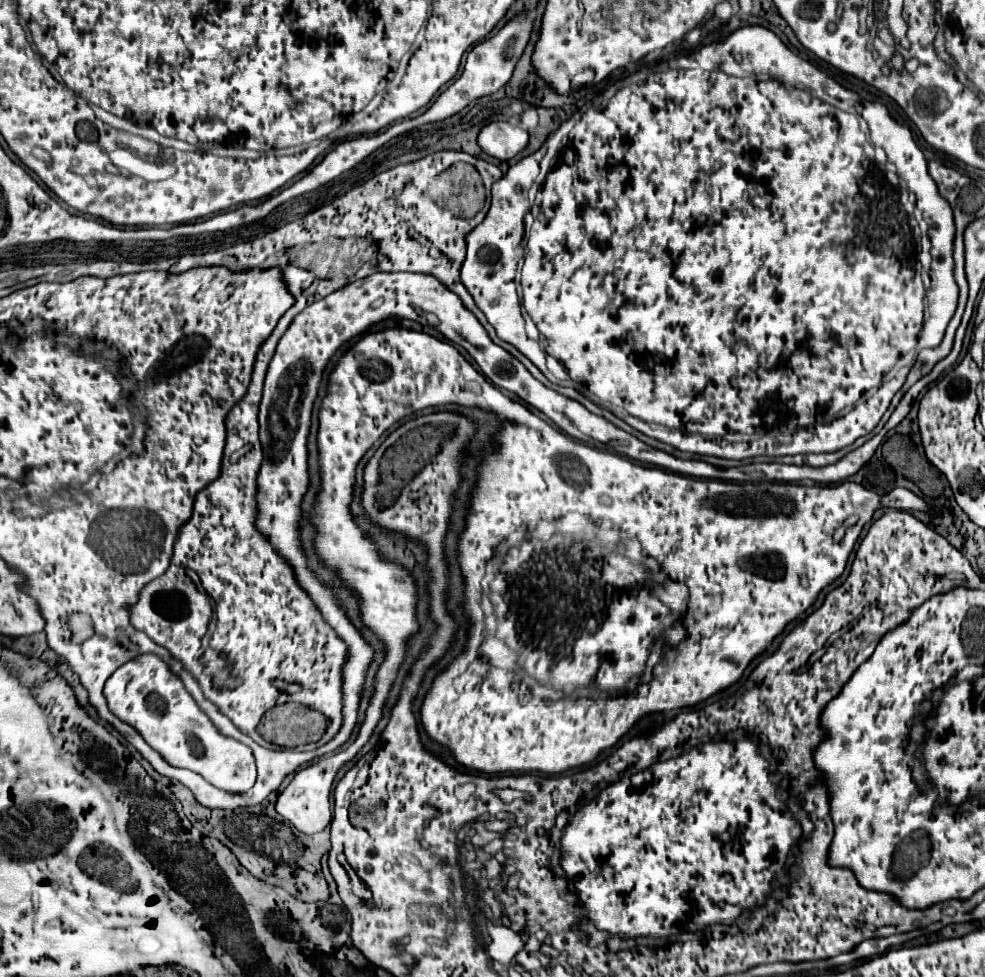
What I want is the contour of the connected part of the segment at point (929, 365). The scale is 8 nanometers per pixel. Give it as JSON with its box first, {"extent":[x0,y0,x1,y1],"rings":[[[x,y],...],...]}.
{"extent":[907,317,961,381],"rings":[[[955,317],[955,319],[949,323],[949,327],[947,327],[947,333],[945,333],[945,339],[941,341],[941,345],[935,347],[935,349],[923,349],[923,351],[919,353],[917,363],[913,365],[907,381],[919,381],[919,379],[921,379],[923,375],[927,375],[943,357],[947,357],[947,353],[951,351],[953,337],[955,337],[955,331],[957,331],[959,323],[961,323],[961,317]]]}

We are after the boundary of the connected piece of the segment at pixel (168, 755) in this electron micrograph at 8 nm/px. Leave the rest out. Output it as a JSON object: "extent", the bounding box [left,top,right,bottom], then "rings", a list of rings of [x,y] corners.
{"extent":[105,655,257,793],"rings":[[[139,655],[121,665],[107,679],[105,697],[109,709],[121,721],[135,727],[169,765],[191,769],[203,775],[217,789],[229,793],[249,791],[255,784],[257,769],[251,749],[217,731],[211,719],[187,693],[179,675],[175,675],[161,657]]]}

